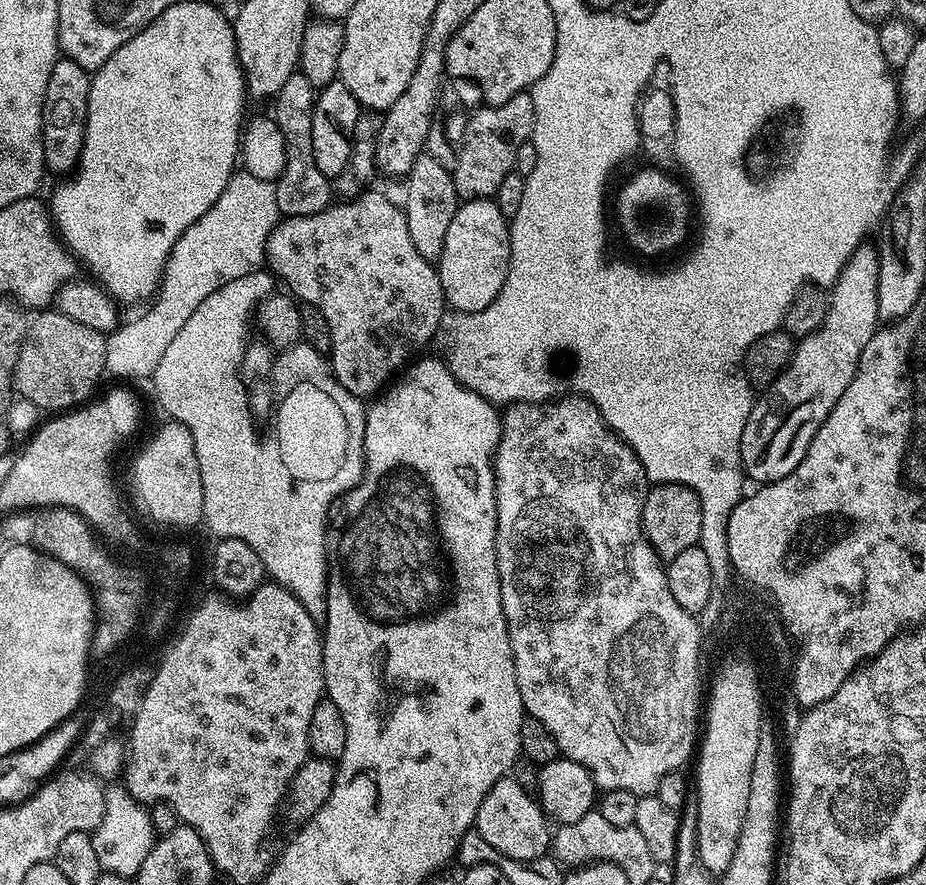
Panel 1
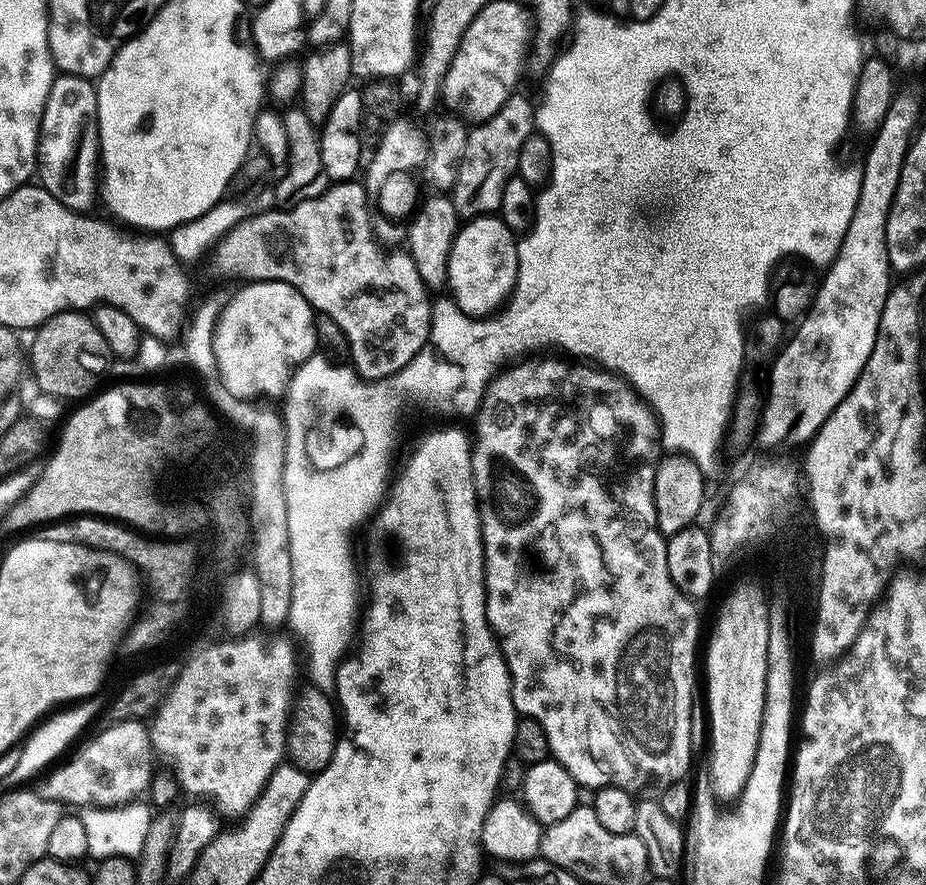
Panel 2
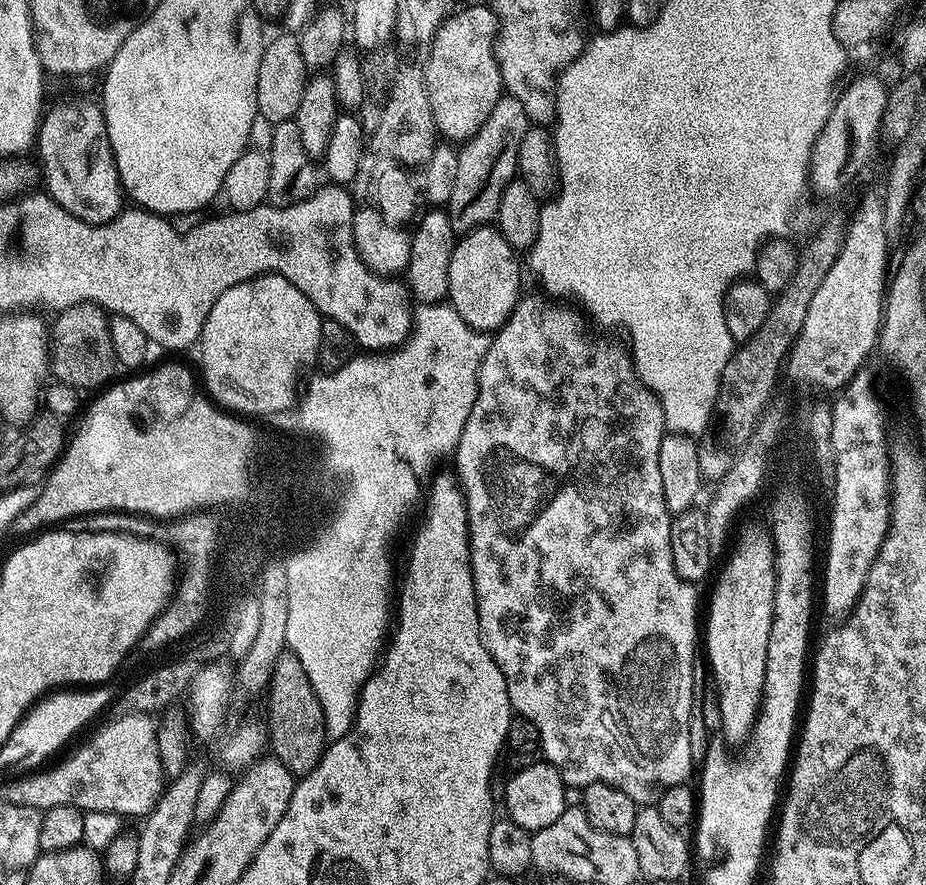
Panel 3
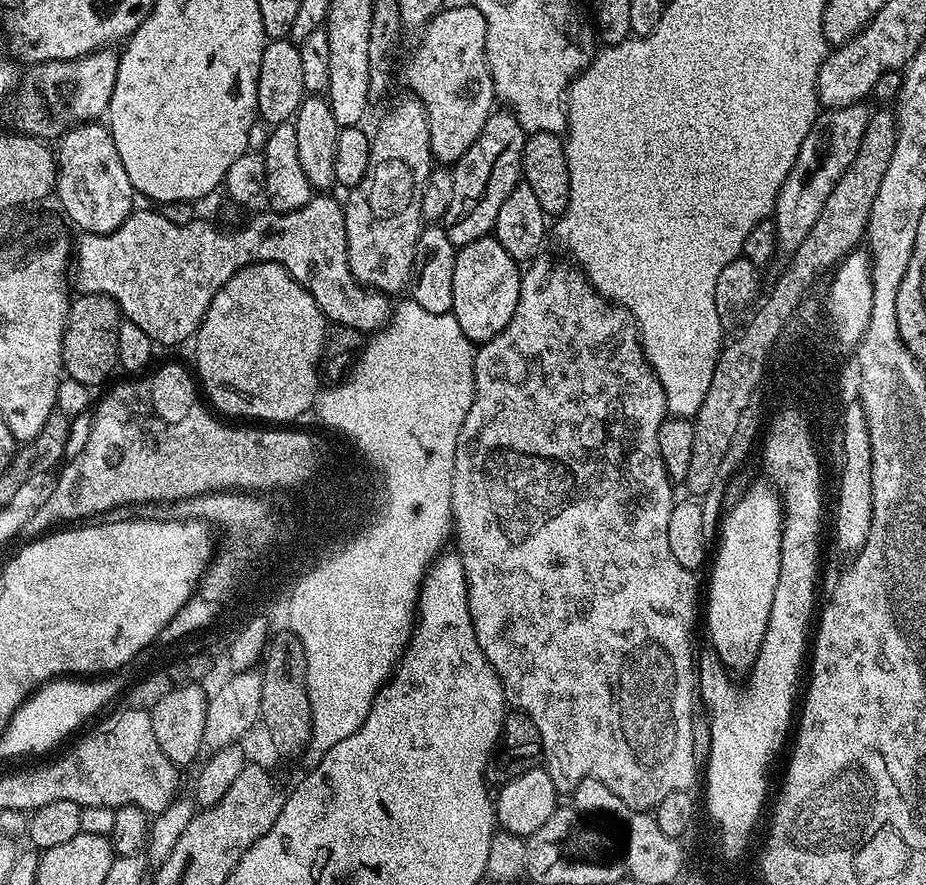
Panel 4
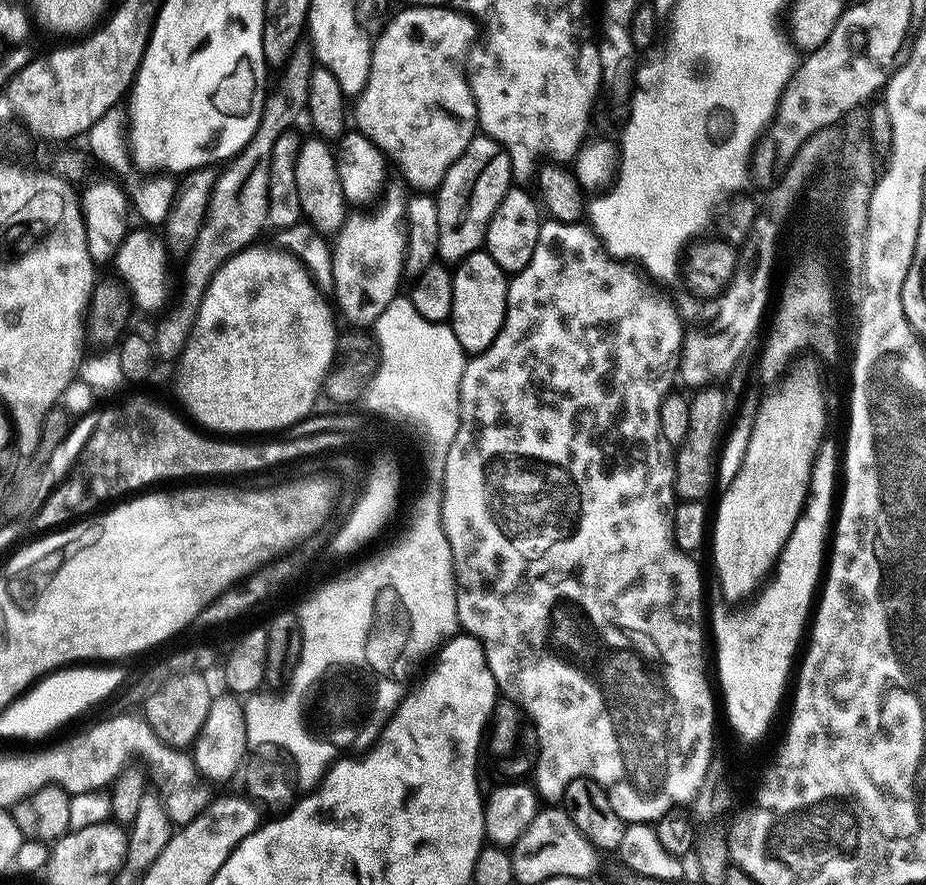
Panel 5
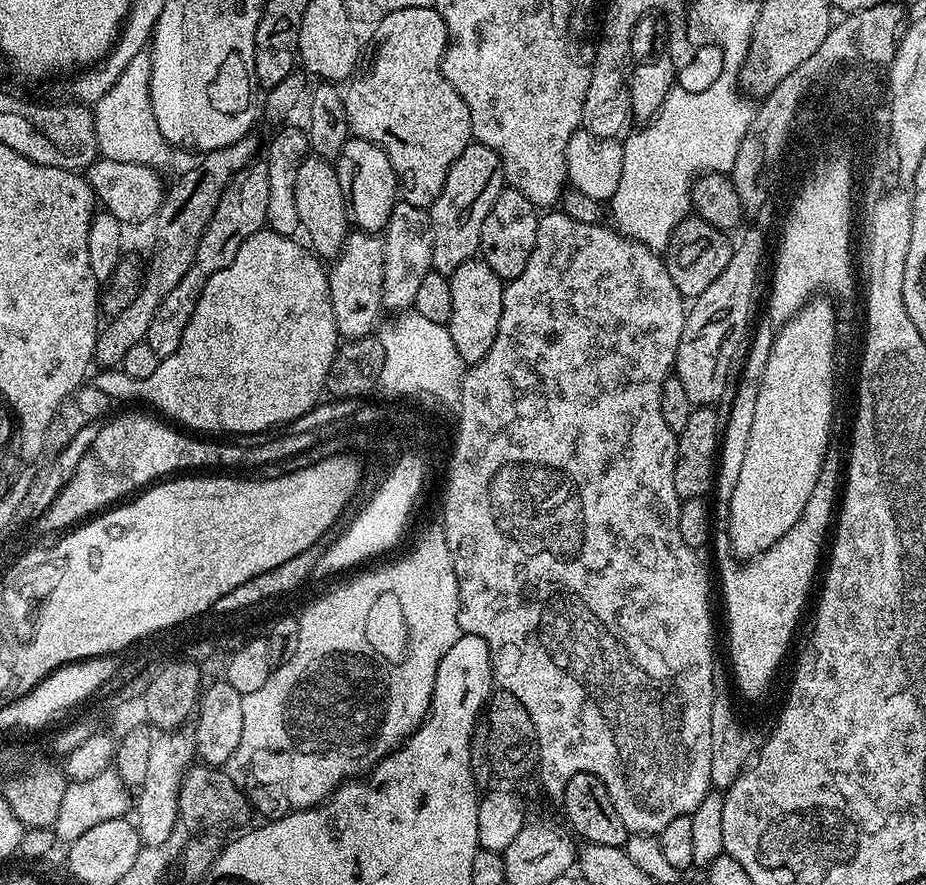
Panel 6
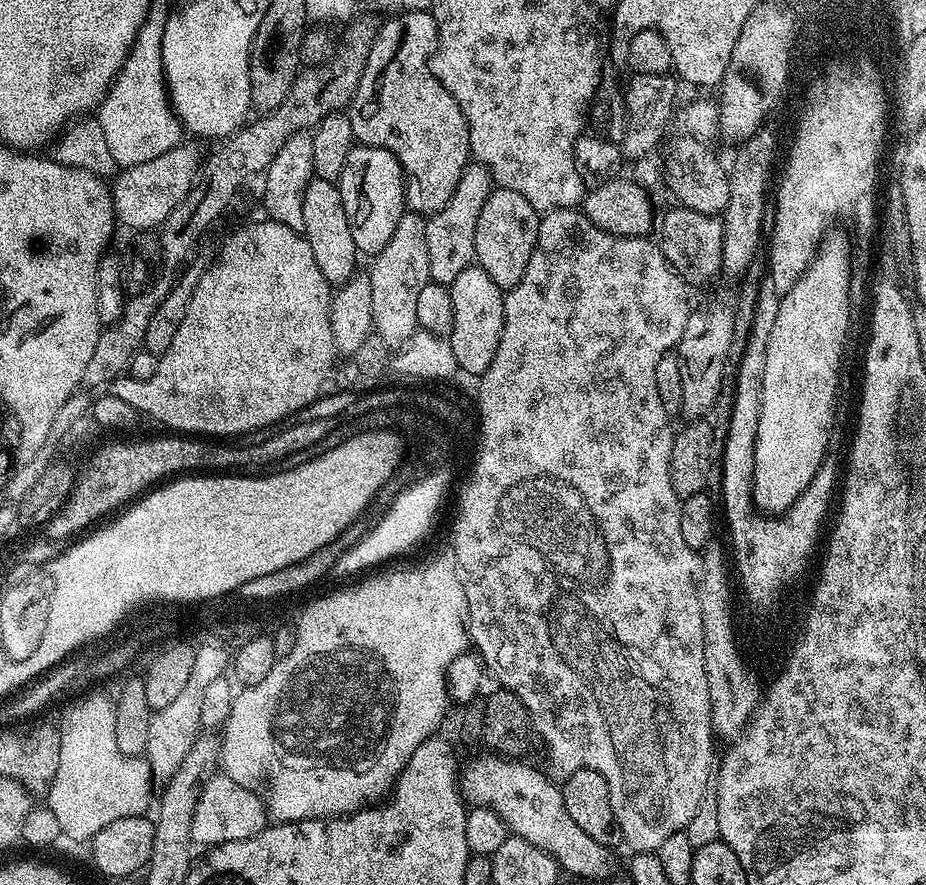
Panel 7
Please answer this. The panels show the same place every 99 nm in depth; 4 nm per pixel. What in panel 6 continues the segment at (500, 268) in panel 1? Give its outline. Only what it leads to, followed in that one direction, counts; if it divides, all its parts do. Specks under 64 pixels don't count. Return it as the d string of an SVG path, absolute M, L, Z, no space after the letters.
M473 258L462 262L458 270L450 277L450 322L446 325L450 338L454 342L454 350L458 350L461 365L471 366L482 362L486 354L490 354L490 346L494 346L494 338L498 334L498 322L502 322L502 298L505 281L490 270L490 266L482 258Z

